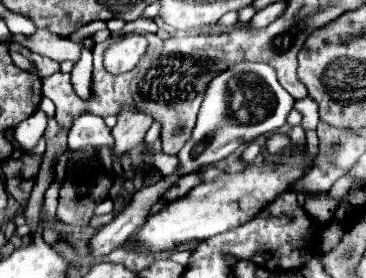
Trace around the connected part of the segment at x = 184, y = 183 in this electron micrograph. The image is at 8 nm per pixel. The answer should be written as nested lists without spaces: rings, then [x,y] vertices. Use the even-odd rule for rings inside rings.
[[[198,171],[187,176],[184,176],[179,180],[165,196],[163,196],[163,200],[177,200],[177,198],[181,198],[181,196],[185,196],[192,188],[201,184],[203,182],[203,172]]]

